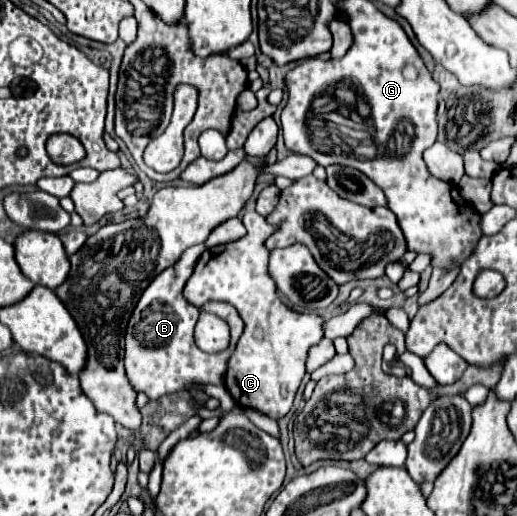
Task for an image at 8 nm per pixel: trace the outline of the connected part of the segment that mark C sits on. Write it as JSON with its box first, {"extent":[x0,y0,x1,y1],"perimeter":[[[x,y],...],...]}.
{"extent":[184,211,324,419],"perimeter":[[[256,211],[246,213],[242,219],[248,233],[234,243],[206,249],[184,287],[184,297],[194,305],[224,301],[238,311],[246,327],[228,361],[226,389],[236,403],[280,419],[292,407],[296,389],[306,373],[304,361],[308,349],[322,339],[324,319],[318,315],[300,315],[278,299],[274,283],[268,279],[268,249],[264,247],[264,239],[274,233],[272,225]]]}

